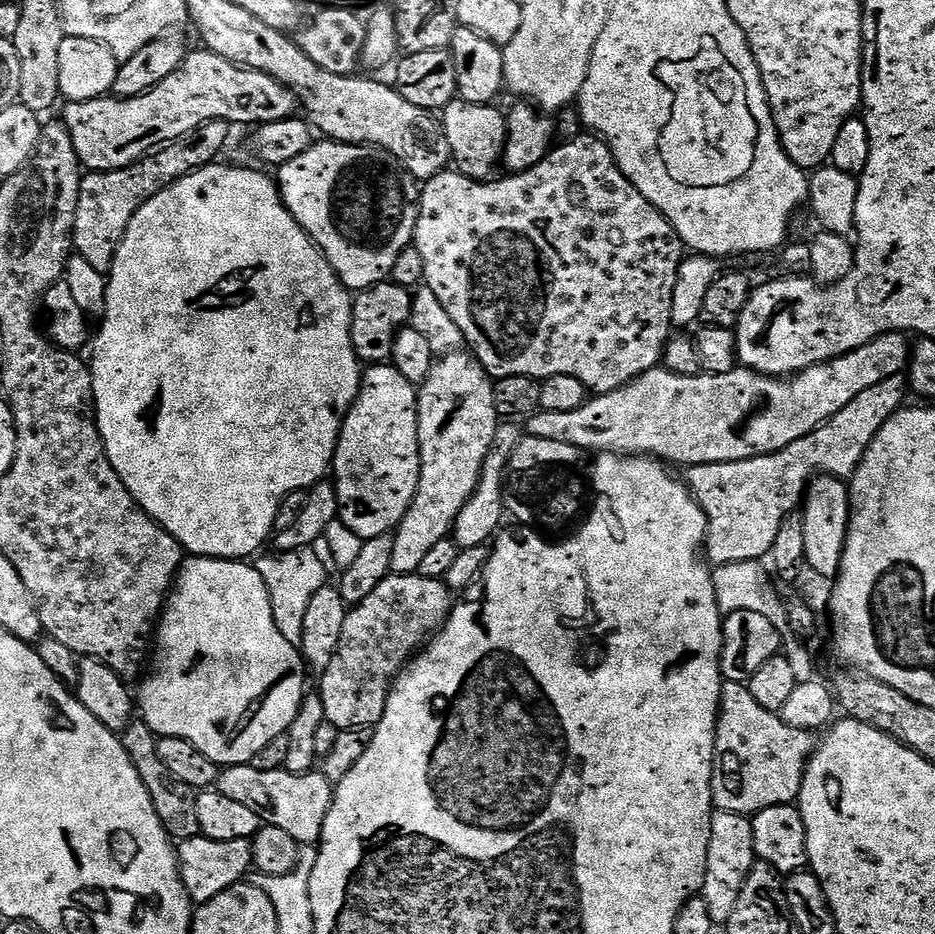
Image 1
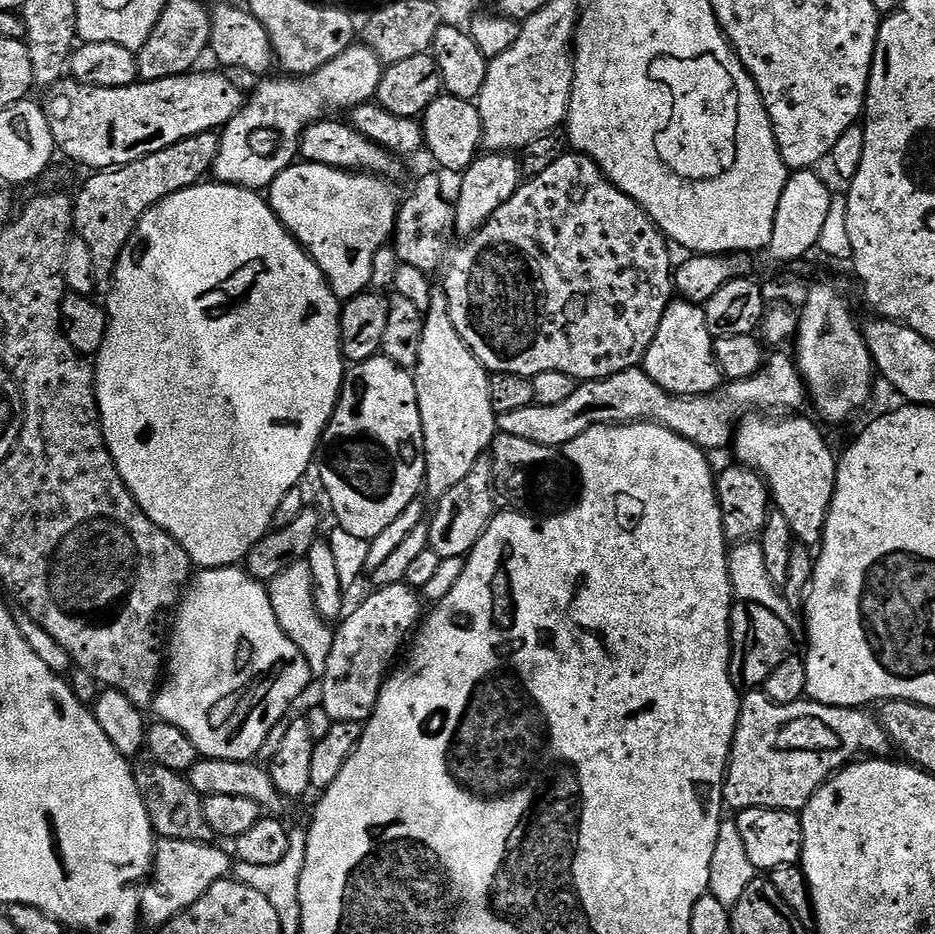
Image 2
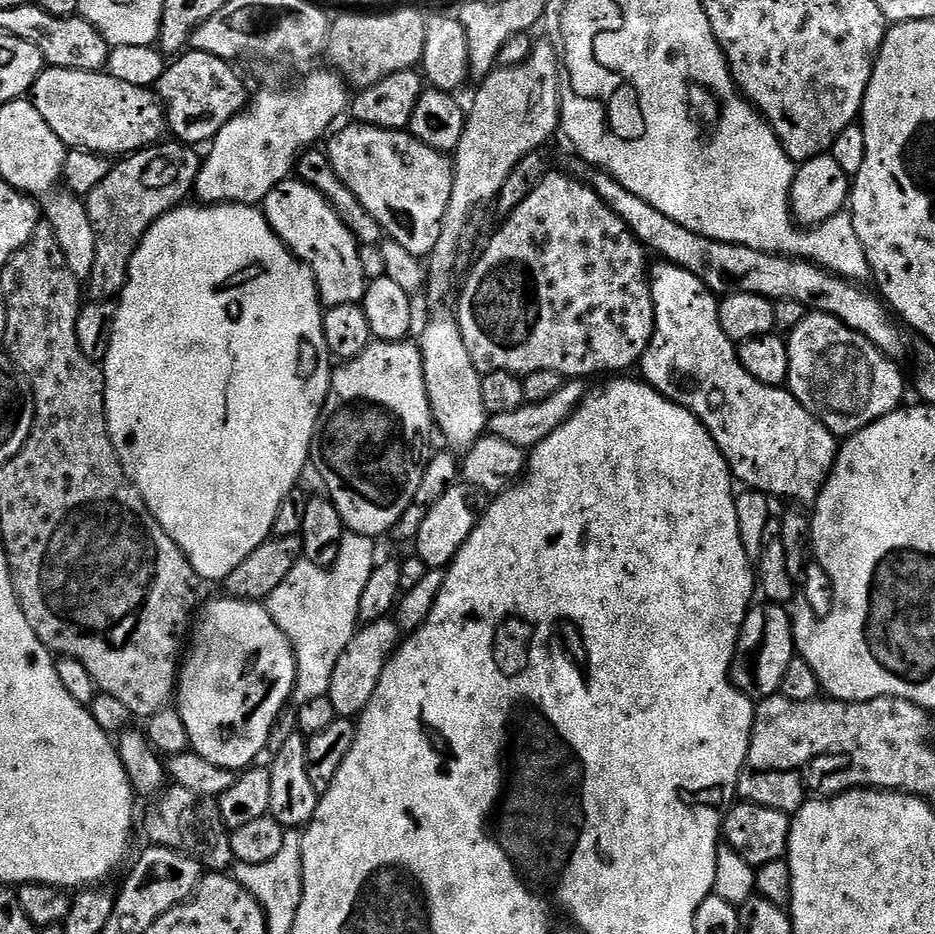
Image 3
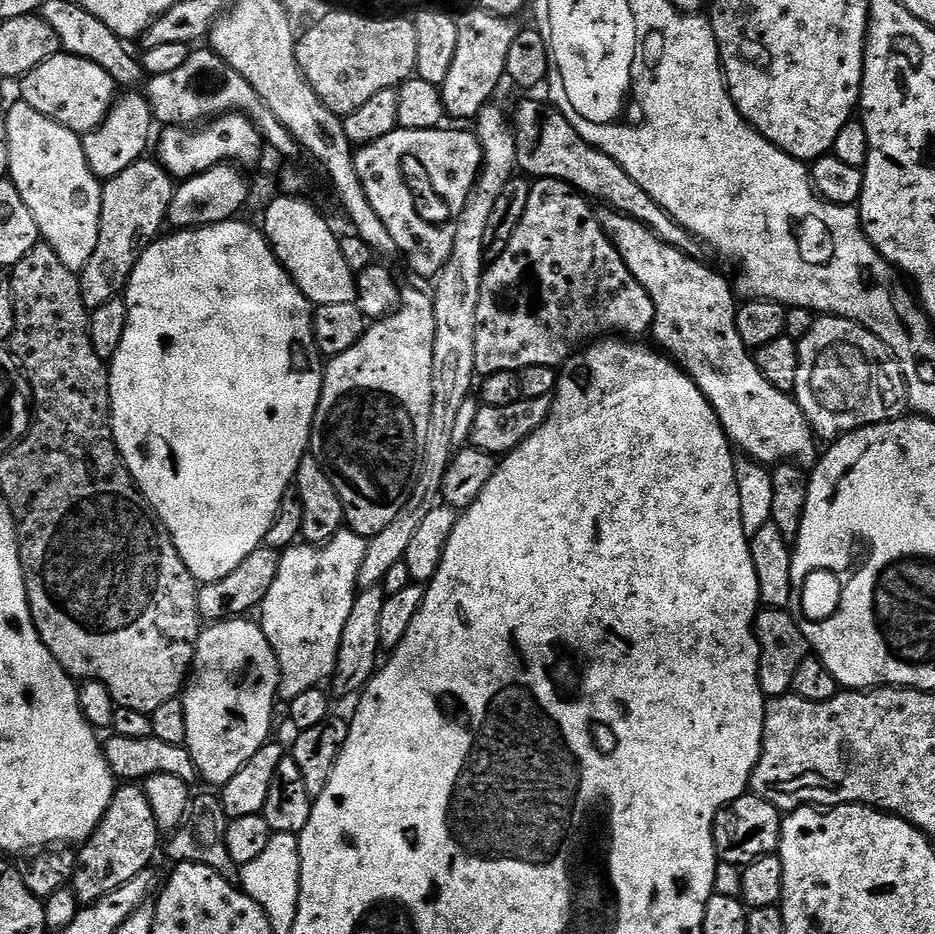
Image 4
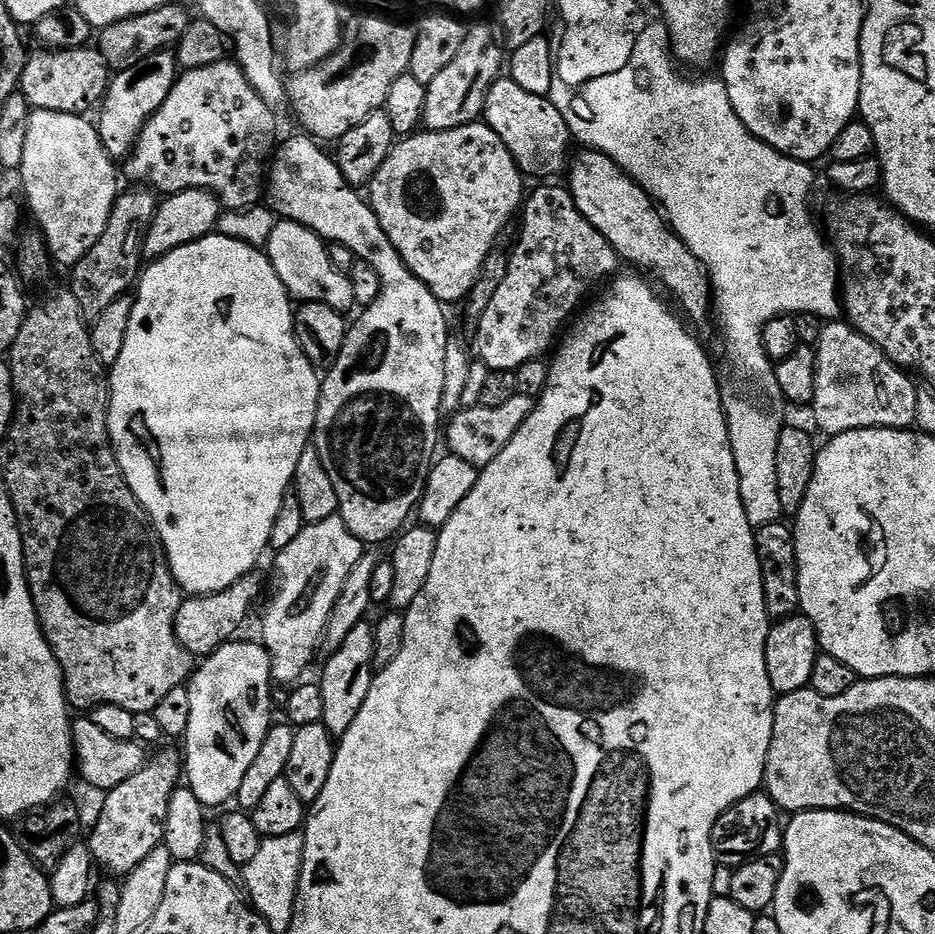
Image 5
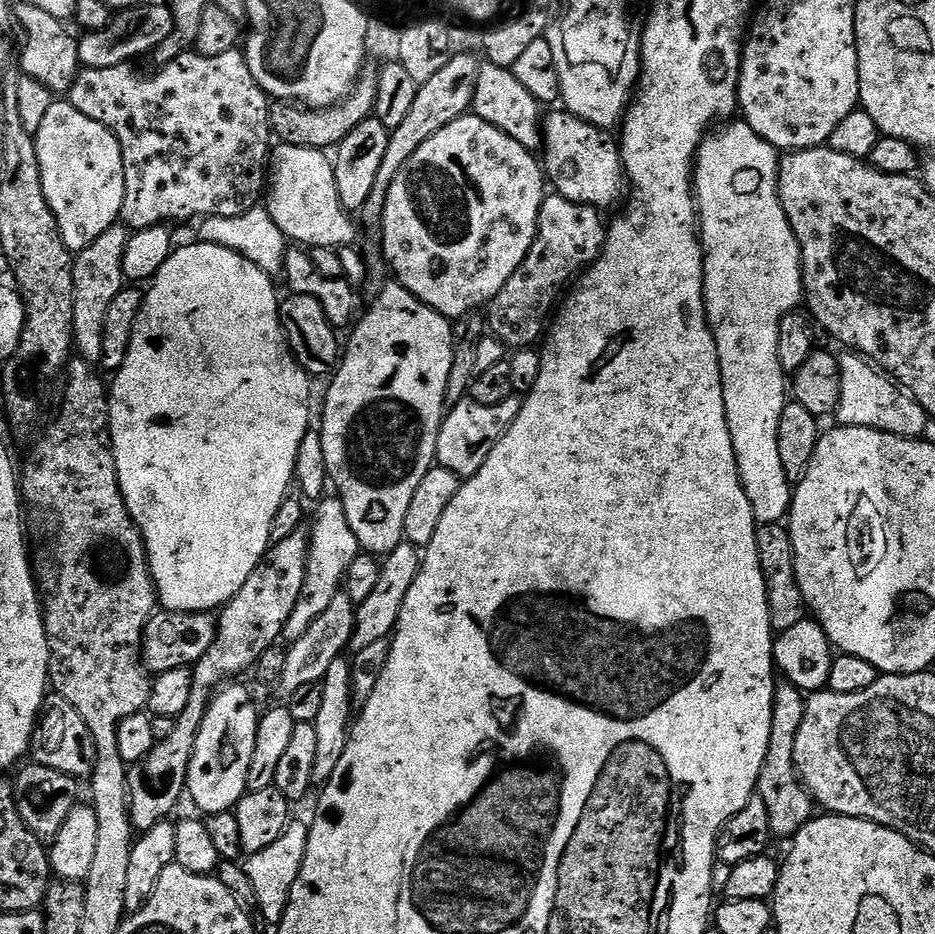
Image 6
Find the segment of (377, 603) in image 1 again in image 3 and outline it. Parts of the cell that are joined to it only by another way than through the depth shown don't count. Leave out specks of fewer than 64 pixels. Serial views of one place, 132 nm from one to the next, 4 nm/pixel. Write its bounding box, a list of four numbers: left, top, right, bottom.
[327,618,401,718]

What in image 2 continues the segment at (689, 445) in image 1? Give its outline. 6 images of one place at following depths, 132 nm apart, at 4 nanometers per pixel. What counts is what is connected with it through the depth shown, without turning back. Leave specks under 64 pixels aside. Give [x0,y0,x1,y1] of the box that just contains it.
[498,355,806,450]

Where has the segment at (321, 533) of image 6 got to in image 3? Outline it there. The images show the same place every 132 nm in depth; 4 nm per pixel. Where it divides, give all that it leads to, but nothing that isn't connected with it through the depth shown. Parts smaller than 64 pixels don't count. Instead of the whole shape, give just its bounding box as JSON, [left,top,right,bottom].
[268,531,378,706]

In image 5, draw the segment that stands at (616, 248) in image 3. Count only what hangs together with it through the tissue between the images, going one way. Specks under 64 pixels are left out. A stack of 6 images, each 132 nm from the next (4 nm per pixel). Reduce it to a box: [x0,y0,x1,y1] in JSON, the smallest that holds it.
[474,187,618,372]

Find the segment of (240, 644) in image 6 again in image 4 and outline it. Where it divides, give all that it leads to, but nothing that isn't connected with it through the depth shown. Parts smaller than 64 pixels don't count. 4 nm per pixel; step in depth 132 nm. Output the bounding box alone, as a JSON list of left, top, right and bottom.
[70,782,162,906]

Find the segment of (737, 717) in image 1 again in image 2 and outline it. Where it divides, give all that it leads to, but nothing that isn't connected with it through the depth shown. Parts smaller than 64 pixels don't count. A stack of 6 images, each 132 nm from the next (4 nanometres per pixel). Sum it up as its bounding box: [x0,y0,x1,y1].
[724,690,890,813]

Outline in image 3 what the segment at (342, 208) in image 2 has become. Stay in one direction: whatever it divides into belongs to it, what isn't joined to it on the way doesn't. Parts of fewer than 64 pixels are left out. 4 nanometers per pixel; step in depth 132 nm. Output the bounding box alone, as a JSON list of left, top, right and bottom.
[262,178,368,308]

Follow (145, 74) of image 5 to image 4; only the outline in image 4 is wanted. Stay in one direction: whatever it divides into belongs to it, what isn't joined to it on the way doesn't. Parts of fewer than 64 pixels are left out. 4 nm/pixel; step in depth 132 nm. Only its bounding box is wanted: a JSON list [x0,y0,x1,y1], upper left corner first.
[83,90,154,182]

